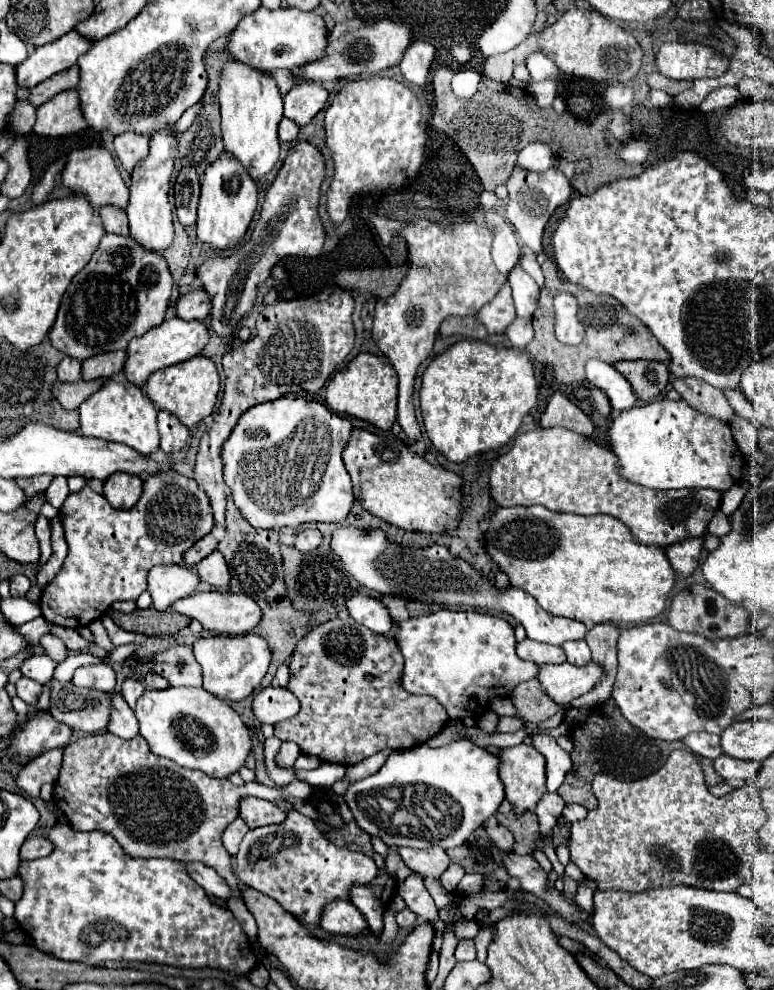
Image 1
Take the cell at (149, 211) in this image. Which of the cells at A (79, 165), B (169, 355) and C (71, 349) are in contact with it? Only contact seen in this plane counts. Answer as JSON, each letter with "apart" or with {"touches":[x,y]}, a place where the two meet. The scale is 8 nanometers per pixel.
{"A":{"touches":[128,200]},"B":"apart","C":{"touches":[142,246]}}

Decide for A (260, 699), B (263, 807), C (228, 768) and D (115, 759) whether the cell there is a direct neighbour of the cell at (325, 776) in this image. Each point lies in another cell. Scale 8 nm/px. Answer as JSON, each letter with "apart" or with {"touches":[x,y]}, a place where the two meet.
{"A":"apart","B":"apart","C":"apart","D":{"touches":[305,781]}}

